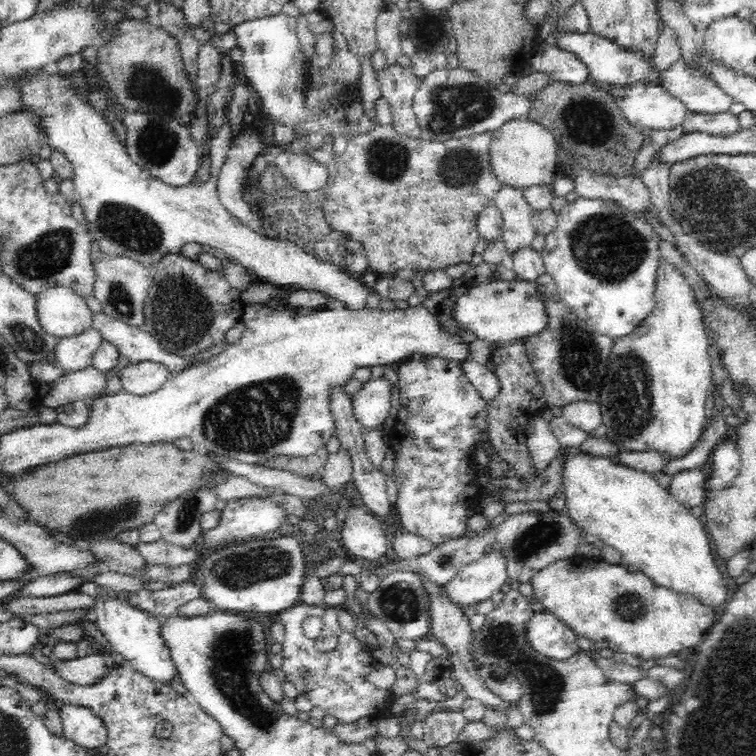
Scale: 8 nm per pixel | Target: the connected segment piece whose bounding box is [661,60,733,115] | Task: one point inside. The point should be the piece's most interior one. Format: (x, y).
(699, 95)

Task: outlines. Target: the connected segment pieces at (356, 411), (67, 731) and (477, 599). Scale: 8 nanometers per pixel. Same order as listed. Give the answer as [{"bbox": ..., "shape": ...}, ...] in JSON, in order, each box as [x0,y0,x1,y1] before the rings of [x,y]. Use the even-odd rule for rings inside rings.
[{"bbox":[351,376,392,434],"shape":[[[383,376],[370,378],[351,396],[351,410],[364,434],[386,422],[390,412],[392,385]]]},{"bbox":[60,704,107,748],"shape":[[[60,704],[63,735],[84,748],[99,748],[107,744],[105,722],[88,707]]]},{"bbox":[444,551,510,607],"shape":[[[494,551],[483,560],[472,563],[446,583],[444,588],[448,598],[459,607],[470,607],[492,598],[494,593],[510,582],[507,563]]]}]

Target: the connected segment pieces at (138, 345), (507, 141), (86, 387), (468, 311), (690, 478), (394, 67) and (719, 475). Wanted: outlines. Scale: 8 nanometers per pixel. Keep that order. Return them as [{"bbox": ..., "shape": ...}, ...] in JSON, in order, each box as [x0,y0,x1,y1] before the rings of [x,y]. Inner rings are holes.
[{"bbox":[92,312,196,374],"shape":[[[100,312],[94,314],[92,327],[102,333],[103,340],[114,344],[118,352],[120,352],[120,362],[118,361],[114,370],[122,370],[122,368],[126,368],[129,364],[157,362],[158,364],[163,364],[168,369],[169,374],[180,374],[182,370],[188,370],[188,368],[196,366],[196,362],[188,355],[174,354],[170,351],[166,351],[158,343],[155,336],[150,334],[143,326],[132,326]]]},{"bbox":[490,119,560,188],"shape":[[[532,119],[508,120],[492,132],[490,164],[492,172],[503,185],[526,188],[532,185],[551,185],[560,174],[556,158],[557,143],[554,134]]]},{"bbox":[40,365,108,409],"shape":[[[94,365],[66,372],[62,378],[51,384],[49,393],[43,397],[40,406],[56,409],[72,401],[100,397],[105,394],[106,384],[108,378]]]},{"bbox":[454,278,548,344],"shape":[[[515,278],[483,282],[458,297],[454,317],[464,329],[470,329],[476,338],[490,344],[525,339],[542,333],[548,326],[548,309],[542,296],[536,281],[528,282]]]},{"bbox":[668,468,707,509],"shape":[[[699,468],[688,469],[672,476],[668,491],[677,502],[688,509],[704,507],[707,497],[704,482],[706,476]]]},{"bbox":[374,64,420,138],"shape":[[[392,64],[374,70],[376,82],[380,89],[380,97],[390,106],[394,117],[395,130],[409,138],[420,136],[418,120],[412,111],[412,100],[418,91],[419,78],[411,68],[402,68],[400,64]]]},{"bbox":[708,439,741,490],"shape":[[[725,439],[710,455],[712,474],[708,481],[711,490],[724,490],[732,486],[741,468],[737,440]]]}]

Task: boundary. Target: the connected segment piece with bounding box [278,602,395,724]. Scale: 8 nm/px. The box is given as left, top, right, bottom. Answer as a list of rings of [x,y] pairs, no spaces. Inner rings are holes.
[[[300,602],[281,611],[278,620],[285,627],[281,669],[286,674],[286,681],[292,683],[302,696],[310,700],[316,708],[324,710],[328,716],[336,718],[338,724],[352,724],[368,716],[385,718],[385,712],[390,709],[395,697],[390,691],[377,688],[366,680],[377,660],[372,656],[372,650],[364,648],[354,637],[354,633],[342,630],[335,608]],[[310,616],[322,620],[322,632],[317,638],[308,638],[302,629],[304,620]],[[326,636],[337,637],[338,644],[332,651],[322,652],[316,649],[316,641]]]

